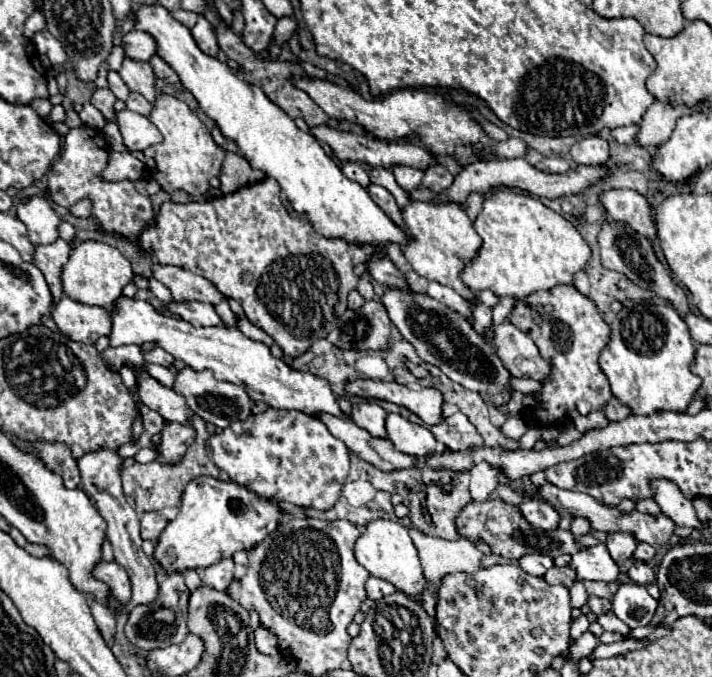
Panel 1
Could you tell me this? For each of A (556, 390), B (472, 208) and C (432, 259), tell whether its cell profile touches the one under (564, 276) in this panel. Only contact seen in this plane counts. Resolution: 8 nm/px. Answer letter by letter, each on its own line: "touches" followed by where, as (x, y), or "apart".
A: touches (545, 289)
B: touches (481, 207)
C: touches (471, 259)

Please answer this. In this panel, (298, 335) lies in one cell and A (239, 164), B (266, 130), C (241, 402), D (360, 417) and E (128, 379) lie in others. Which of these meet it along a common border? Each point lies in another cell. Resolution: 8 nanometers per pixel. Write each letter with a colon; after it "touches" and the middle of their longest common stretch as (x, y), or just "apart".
A: touches (244, 185)
B: touches (310, 221)
C: apart
D: apart
E: apart

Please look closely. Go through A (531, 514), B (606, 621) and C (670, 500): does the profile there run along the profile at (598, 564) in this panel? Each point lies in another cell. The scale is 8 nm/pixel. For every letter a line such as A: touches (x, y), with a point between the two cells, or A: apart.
A: apart
B: apart
C: apart

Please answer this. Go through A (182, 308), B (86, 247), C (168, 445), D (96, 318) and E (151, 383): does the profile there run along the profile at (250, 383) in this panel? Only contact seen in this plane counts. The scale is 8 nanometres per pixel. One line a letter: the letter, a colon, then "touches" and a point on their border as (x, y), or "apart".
A: touches (189, 322)
B: touches (113, 302)
C: apart
D: touches (111, 321)
E: apart

